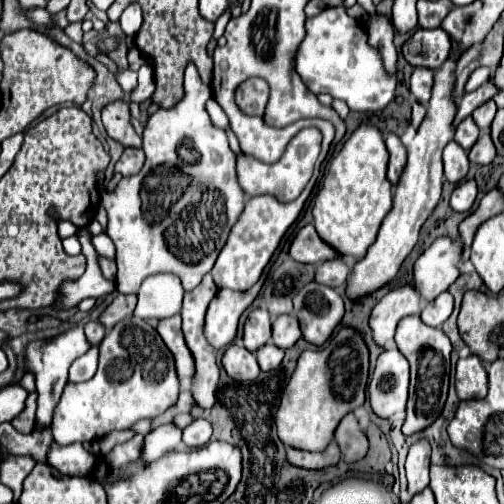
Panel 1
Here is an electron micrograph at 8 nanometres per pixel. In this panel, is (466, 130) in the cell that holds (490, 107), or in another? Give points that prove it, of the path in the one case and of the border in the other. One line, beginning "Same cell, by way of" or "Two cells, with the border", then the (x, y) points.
Two cells, with the border (472, 116), (473, 121), (475, 121), (475, 123), (480, 127), (480, 130), (483, 131)

